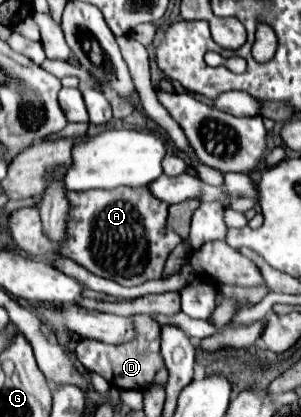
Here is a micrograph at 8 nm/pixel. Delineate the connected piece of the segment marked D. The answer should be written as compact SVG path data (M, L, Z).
M134 314L130 318L138 328L138 340L124 346L110 346L102 344L100 340L84 338L76 346L76 356L84 368L98 372L108 382L112 378L112 384L118 386L120 390L146 390L152 384L156 372L164 368L164 360L160 354L160 324L150 314Z

